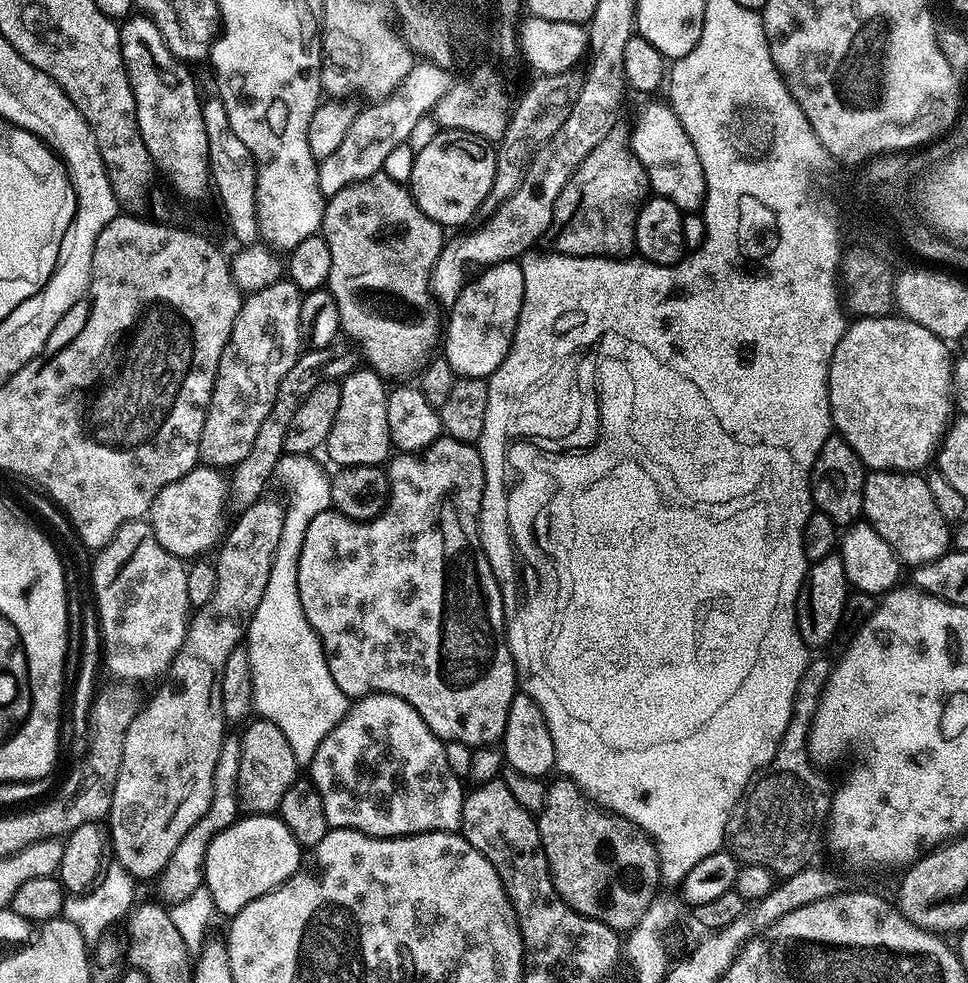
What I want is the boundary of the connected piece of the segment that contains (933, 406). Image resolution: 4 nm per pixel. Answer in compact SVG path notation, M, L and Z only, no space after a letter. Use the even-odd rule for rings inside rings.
M899 314L891 316L861 316L858 322L849 323L844 329L842 338L834 350L834 358L830 358L828 367L828 401L832 411L832 427L844 441L858 454L858 458L868 470L920 470L924 460L931 461L934 456L934 446L939 445L942 439L942 430L947 429L950 423L948 404L950 408L950 359L948 360L947 347L941 341L933 338L922 326L911 323Z

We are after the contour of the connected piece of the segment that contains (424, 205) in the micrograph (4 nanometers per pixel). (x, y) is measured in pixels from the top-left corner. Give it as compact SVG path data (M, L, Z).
M437 131L436 137L415 153L410 181L414 202L426 218L438 222L445 230L471 225L472 215L479 213L486 194L490 194L490 186L494 186L495 161L496 149L485 141L467 132Z

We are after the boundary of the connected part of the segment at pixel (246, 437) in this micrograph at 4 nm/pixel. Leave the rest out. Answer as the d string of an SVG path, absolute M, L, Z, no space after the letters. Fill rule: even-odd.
M287 278L243 297L238 318L234 318L232 333L218 362L212 401L202 426L200 460L205 465L228 470L250 454L258 426L266 422L266 414L274 406L282 378L290 374L302 355L301 299L300 288Z

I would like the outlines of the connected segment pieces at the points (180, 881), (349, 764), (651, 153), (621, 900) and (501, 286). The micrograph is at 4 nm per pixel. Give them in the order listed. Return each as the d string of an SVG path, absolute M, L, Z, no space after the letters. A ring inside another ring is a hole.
M232 734L225 735L224 745L218 754L218 766L214 766L212 775L210 806L206 814L202 814L202 818L198 818L196 825L187 832L186 838L178 842L178 850L174 850L162 873L162 881L164 880L164 888L168 891L170 901L186 899L192 892L203 887L204 859L208 843L218 834L222 834L222 830L229 828L241 815L242 809L238 798L238 766L241 762L242 746L239 739L235 735L232 737Z
M381 692L359 697L342 722L322 740L310 765L310 779L322 794L329 829L353 828L381 838L415 836L418 832L459 833L466 788L446 763L444 745L445 741L428 729L410 702Z
M667 103L648 104L636 116L636 125L630 135L630 149L648 175L649 189L655 195L665 196L685 213L697 211L704 202L704 171L698 162L698 154L676 117L676 112Z
M567 778L547 785L546 802L538 814L542 850L560 897L578 914L594 918L614 931L627 934L642 918L661 887L660 853L652 839L636 824L595 804L584 791Z
M516 260L489 264L469 279L452 305L448 329L444 332L443 359L450 362L457 377L487 378L506 358L512 345L518 314L524 297L524 269Z

